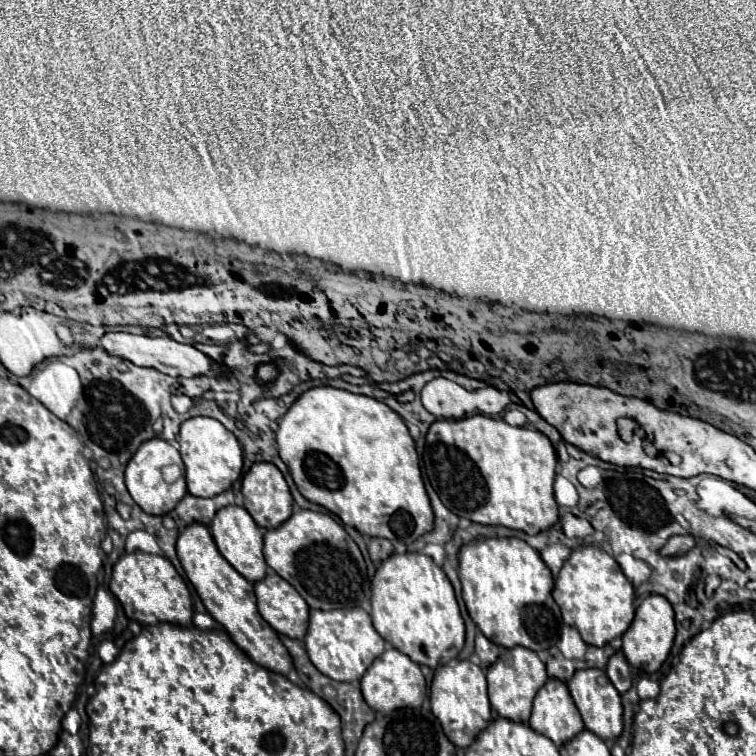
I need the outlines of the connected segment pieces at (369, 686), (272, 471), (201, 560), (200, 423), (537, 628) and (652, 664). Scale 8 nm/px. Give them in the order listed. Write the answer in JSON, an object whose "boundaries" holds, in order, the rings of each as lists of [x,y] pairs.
{"boundaries":[[[[387,649],[381,657],[377,657],[377,661],[373,661],[365,677],[361,677],[361,691],[367,705],[383,715],[391,715],[399,709],[421,707],[427,697],[427,685],[419,665],[395,649]]],[[[255,463],[243,477],[245,509],[259,527],[275,529],[293,513],[293,497],[273,463]]],[[[189,525],[189,529],[179,533],[177,557],[185,569],[187,579],[193,583],[197,595],[201,597],[205,609],[229,633],[229,637],[237,643],[237,647],[243,649],[261,667],[279,675],[289,675],[289,671],[293,671],[293,659],[285,649],[285,645],[281,643],[279,635],[273,631],[273,627],[259,615],[253,583],[241,577],[225,561],[209,529],[203,525]]],[[[191,417],[181,425],[177,437],[179,453],[185,463],[187,491],[195,497],[215,497],[229,491],[231,485],[241,477],[243,471],[243,449],[237,437],[227,431],[217,419],[211,417]]],[[[499,537],[499,539],[485,539],[463,545],[459,553],[459,579],[463,585],[463,601],[467,605],[469,617],[479,627],[479,631],[485,633],[485,637],[489,637],[489,641],[507,649],[521,645],[535,653],[557,645],[563,619],[561,619],[561,609],[551,595],[553,575],[547,569],[547,565],[541,561],[539,553],[533,547],[529,547],[523,539]]],[[[649,595],[635,611],[635,619],[623,635],[621,653],[627,659],[633,675],[653,675],[667,659],[675,639],[675,613],[669,601],[661,595]]]]}

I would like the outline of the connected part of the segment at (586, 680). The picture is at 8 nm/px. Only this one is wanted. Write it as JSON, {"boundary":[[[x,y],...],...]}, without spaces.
{"boundary":[[[579,669],[575,671],[573,679],[567,683],[571,697],[583,717],[585,727],[591,733],[597,733],[597,737],[601,737],[603,741],[607,739],[617,739],[623,731],[623,707],[621,707],[621,695],[617,693],[617,689],[611,685],[609,677],[605,675],[605,671],[601,669]]]}

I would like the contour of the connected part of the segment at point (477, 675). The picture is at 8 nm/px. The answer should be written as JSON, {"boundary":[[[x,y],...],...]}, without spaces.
{"boundary":[[[465,659],[465,661],[453,661],[453,665],[451,663],[441,665],[433,677],[429,701],[431,701],[431,713],[439,719],[443,733],[455,747],[467,749],[477,739],[477,733],[485,731],[489,725],[491,705],[487,697],[487,679],[485,671],[473,661]]]}

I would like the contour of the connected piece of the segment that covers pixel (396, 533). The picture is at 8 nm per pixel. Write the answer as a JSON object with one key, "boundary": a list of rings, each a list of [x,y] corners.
{"boundary":[[[313,387],[305,391],[279,419],[277,447],[299,493],[307,501],[335,513],[345,525],[359,533],[389,541],[397,539],[411,545],[423,533],[433,529],[433,509],[423,485],[415,441],[409,435],[405,421],[385,403],[333,387]]]}

